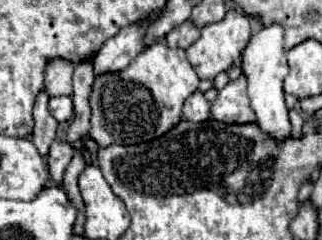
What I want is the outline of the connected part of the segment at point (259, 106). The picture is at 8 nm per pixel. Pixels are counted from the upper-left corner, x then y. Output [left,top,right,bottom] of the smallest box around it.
[241,24,291,140]

